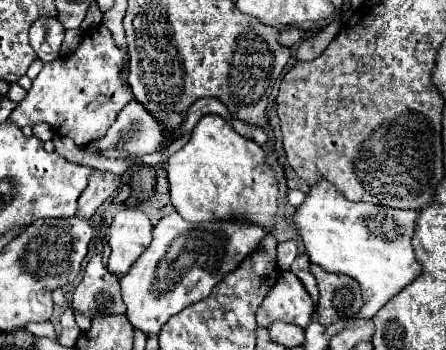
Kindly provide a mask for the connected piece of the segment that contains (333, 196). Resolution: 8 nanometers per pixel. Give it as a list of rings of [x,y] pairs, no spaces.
[[[320,181],[306,193],[306,201],[292,215],[292,221],[302,235],[310,263],[330,273],[344,273],[360,283],[364,307],[356,317],[374,317],[384,303],[422,273],[412,247],[416,217],[416,211],[352,203],[332,183]]]

